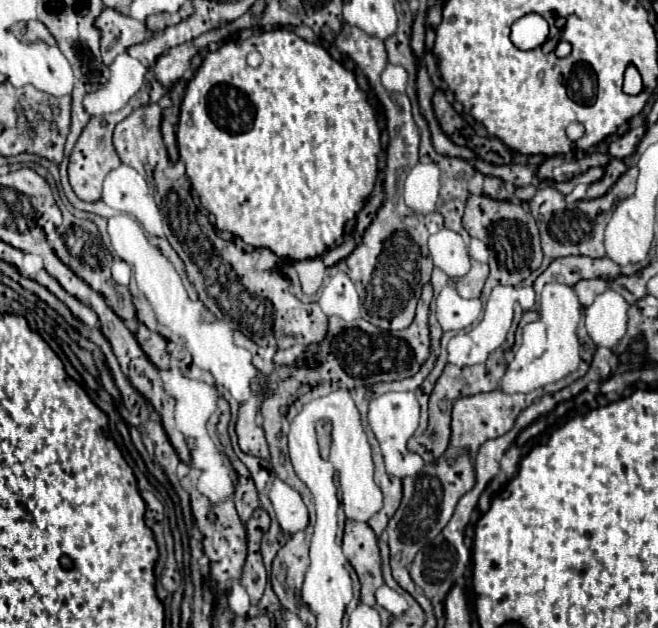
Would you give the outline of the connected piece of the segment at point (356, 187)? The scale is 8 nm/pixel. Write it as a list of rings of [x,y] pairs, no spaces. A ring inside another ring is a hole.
[[[287,27],[253,33],[249,39],[231,40],[220,46],[217,51],[209,51],[205,55],[193,79],[187,83],[185,97],[181,103],[181,113],[179,113],[179,123],[177,123],[177,145],[179,145],[181,161],[187,165],[187,177],[191,181],[191,187],[195,183],[195,191],[201,199],[201,205],[209,213],[215,215],[217,229],[229,231],[253,247],[267,247],[275,255],[289,257],[293,261],[321,257],[323,251],[333,247],[337,239],[343,237],[343,227],[347,219],[355,219],[355,215],[361,211],[365,199],[369,197],[375,185],[377,155],[381,151],[375,109],[371,107],[367,94],[359,89],[357,79],[351,71],[347,71],[339,61],[335,61],[321,45],[301,39],[295,31]],[[251,51],[259,51],[259,55],[263,57],[259,67],[247,65],[247,55]]]

